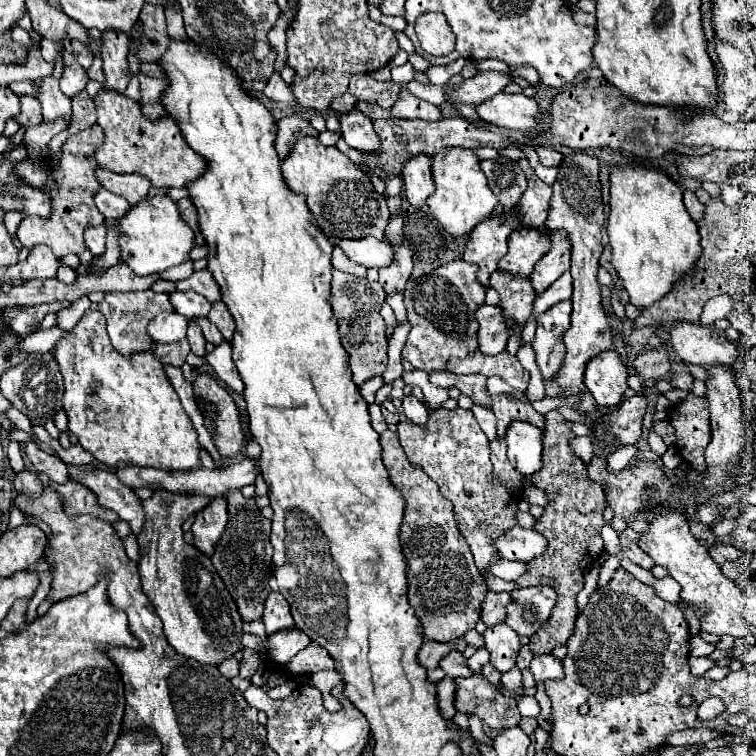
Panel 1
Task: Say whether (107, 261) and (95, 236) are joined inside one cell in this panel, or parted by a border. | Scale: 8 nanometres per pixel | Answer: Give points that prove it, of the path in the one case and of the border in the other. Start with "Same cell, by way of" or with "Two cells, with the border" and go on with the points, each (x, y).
Two cells, with the border (93, 258), (101, 257), (106, 252), (107, 231)

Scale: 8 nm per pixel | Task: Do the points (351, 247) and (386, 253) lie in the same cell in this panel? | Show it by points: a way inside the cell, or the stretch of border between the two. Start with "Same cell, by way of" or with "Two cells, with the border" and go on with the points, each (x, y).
Same cell, by way of (369, 253)

